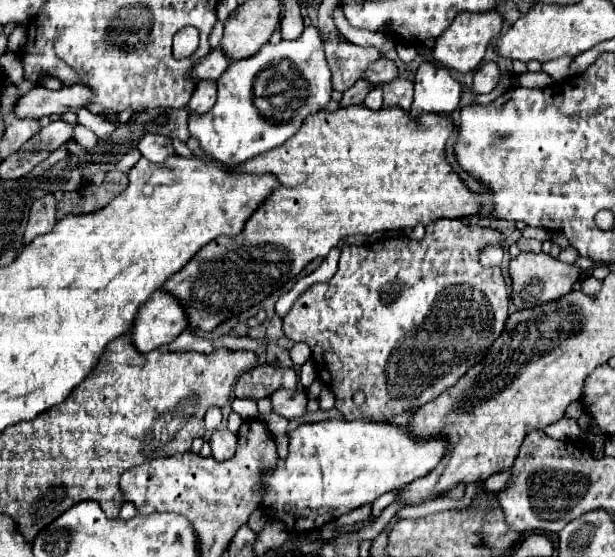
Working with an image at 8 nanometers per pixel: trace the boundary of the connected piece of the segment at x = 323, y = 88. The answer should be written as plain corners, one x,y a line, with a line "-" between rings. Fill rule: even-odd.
306,26
304,34
298,40
282,40
276,46
266,44
258,54
244,60
234,60
228,66
228,70
218,78
216,104
206,114
190,114
188,118
190,134
200,142
200,148
204,152
218,158
226,166
244,164
246,160
262,152
268,152
274,146
280,146
282,142
286,142
290,136
294,136
308,114
324,110
324,106
332,100
332,92
334,92
330,76
332,74
324,58
324,48
322,48
318,28
-
292,90
294,90
294,98
286,98

